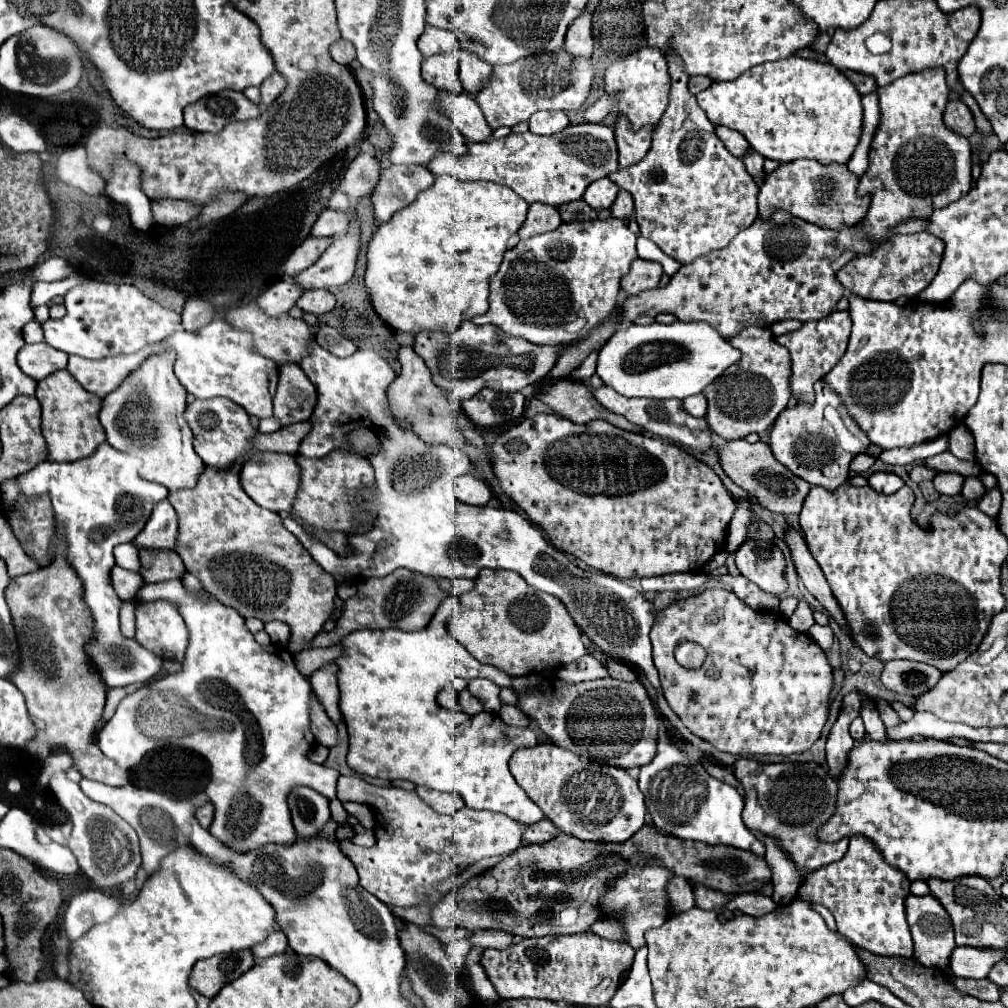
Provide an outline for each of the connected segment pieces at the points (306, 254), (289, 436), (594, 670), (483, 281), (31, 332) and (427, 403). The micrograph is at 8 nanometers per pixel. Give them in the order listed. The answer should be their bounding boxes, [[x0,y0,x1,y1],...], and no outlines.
[[285,235,335,275],[253,421,311,453],[557,655,607,683],[365,175,529,333],[23,321,43,343],[389,347,465,449]]

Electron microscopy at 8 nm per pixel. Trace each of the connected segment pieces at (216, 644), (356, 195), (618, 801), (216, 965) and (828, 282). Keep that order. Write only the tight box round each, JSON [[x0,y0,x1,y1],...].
[[97,579,339,851],[337,153,379,201],[509,741,645,843],[189,951,253,999],[623,211,857,337]]

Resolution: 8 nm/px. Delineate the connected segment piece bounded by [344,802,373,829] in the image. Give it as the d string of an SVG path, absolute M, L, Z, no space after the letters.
M353 802L344 803L344 807L349 815L356 816L363 827L373 829L373 814L369 807Z

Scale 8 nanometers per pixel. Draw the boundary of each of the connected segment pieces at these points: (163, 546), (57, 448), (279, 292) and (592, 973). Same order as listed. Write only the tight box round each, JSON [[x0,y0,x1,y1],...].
[[133,499,177,551],[35,371,105,461],[255,279,303,317],[483,931,633,1007]]

